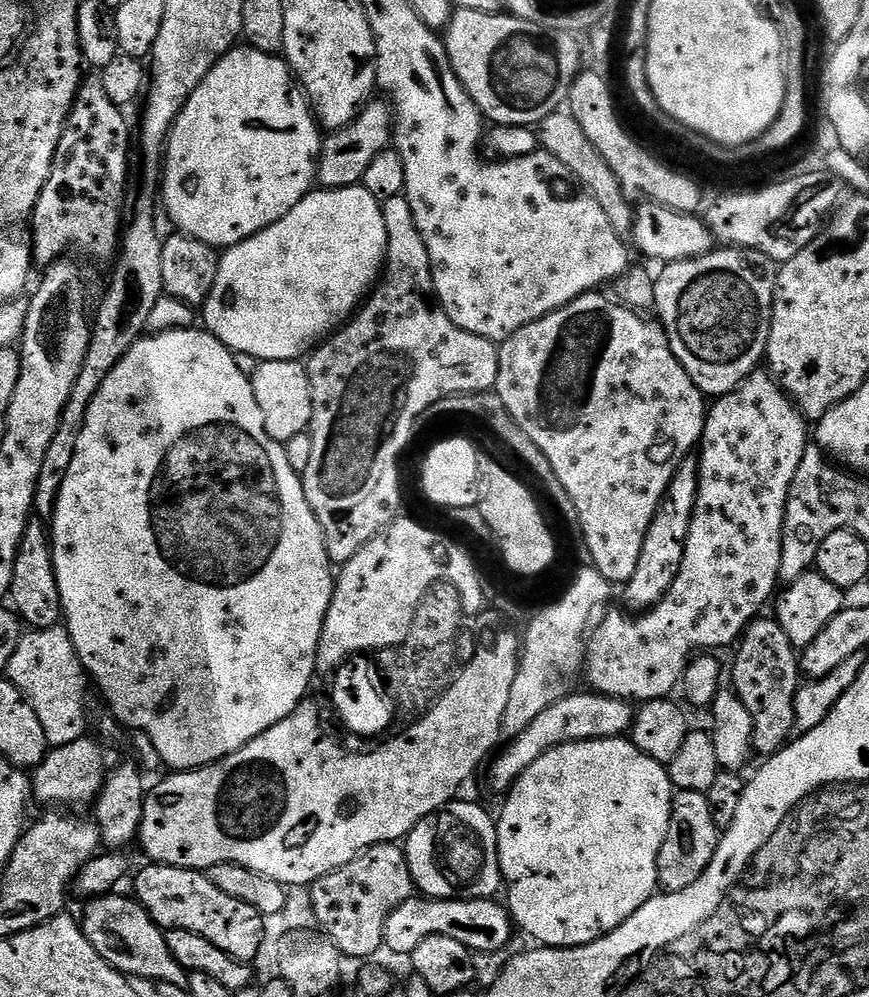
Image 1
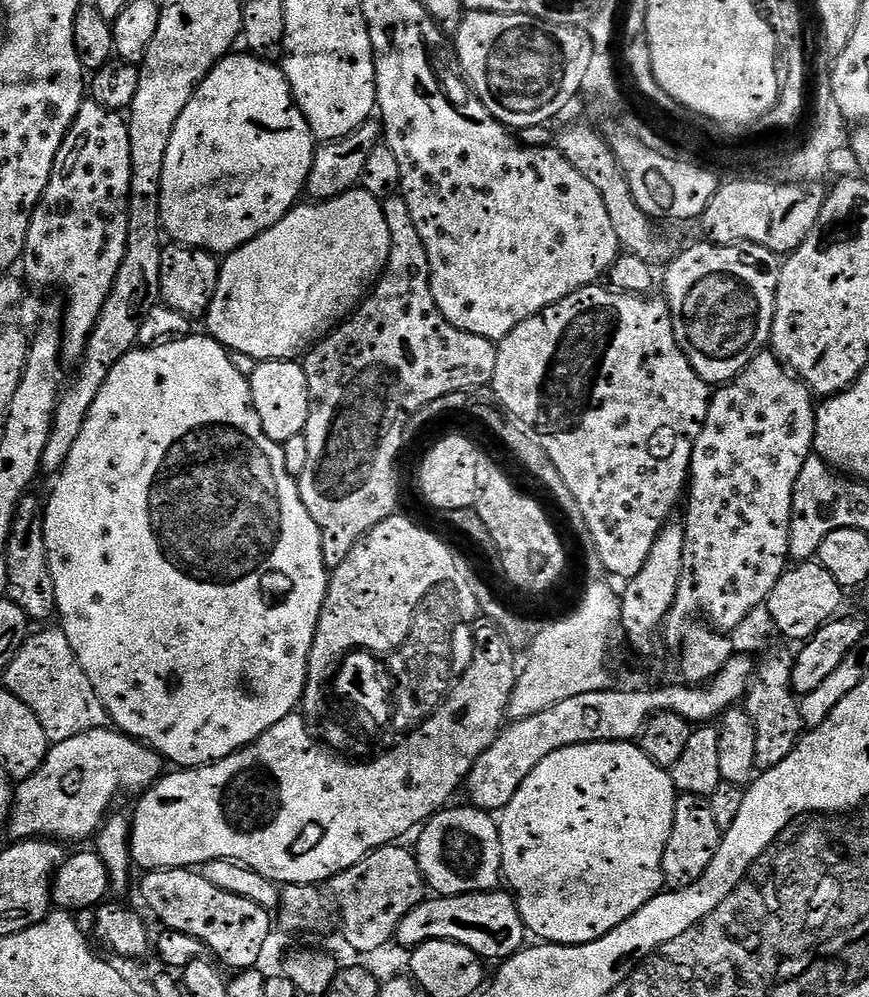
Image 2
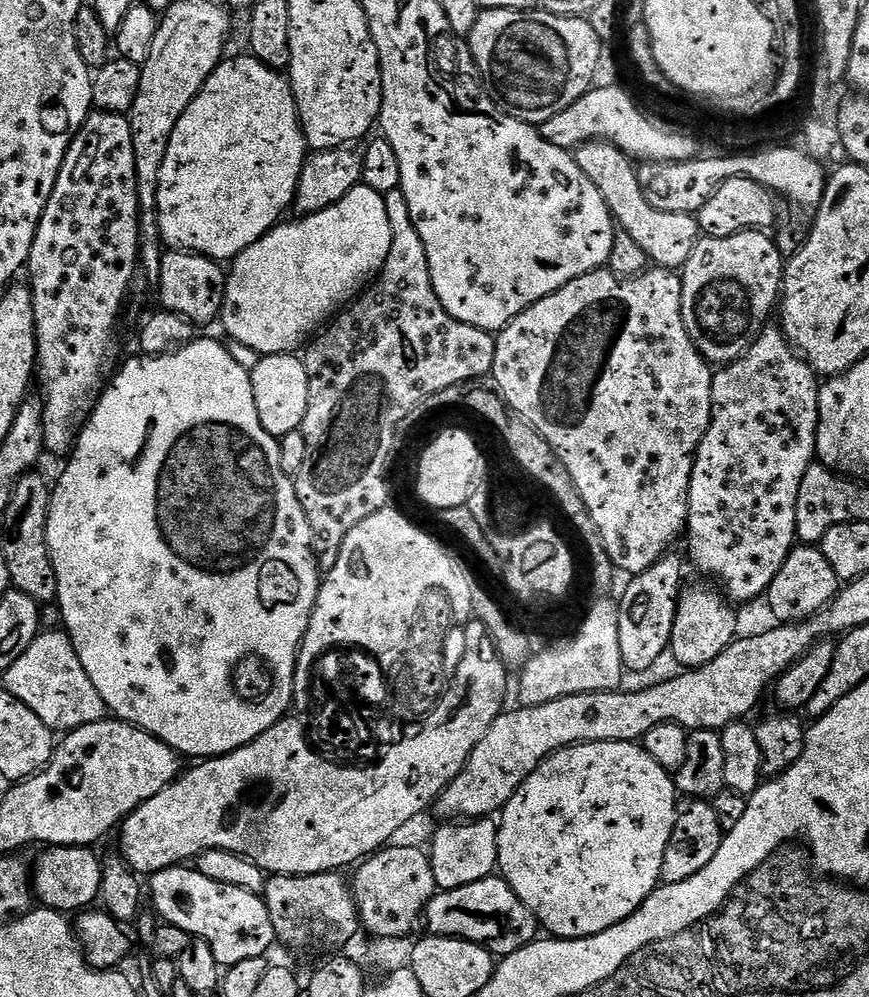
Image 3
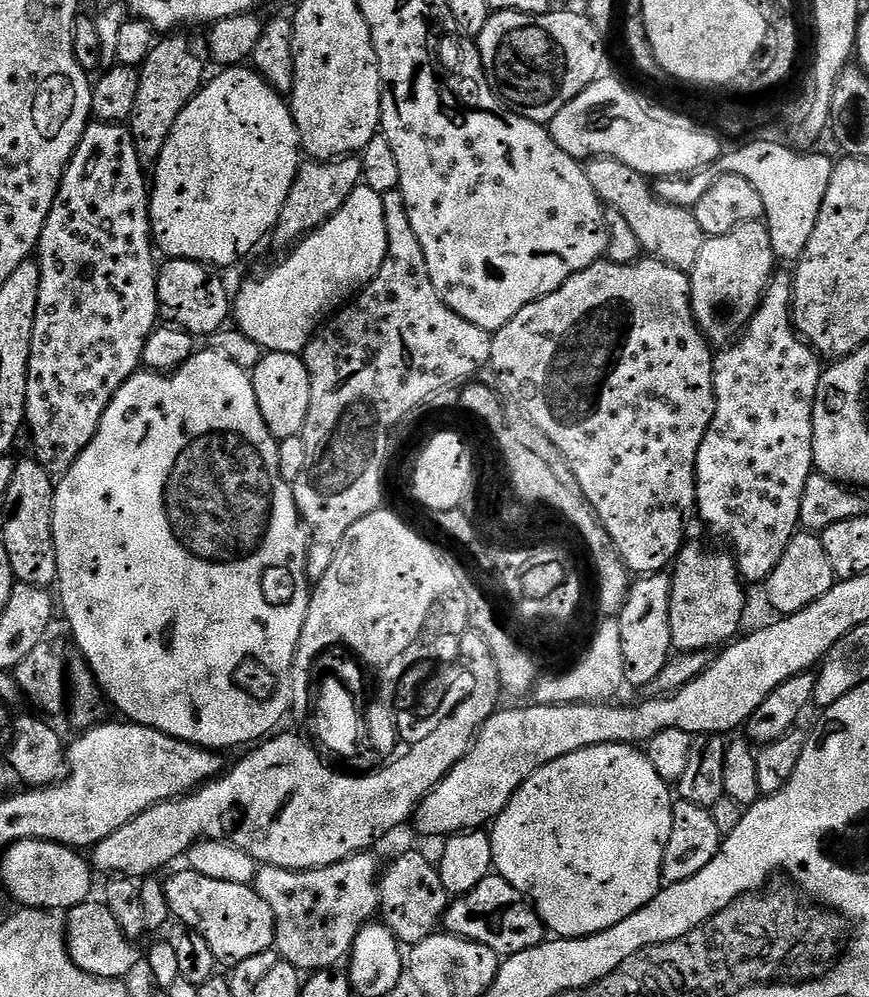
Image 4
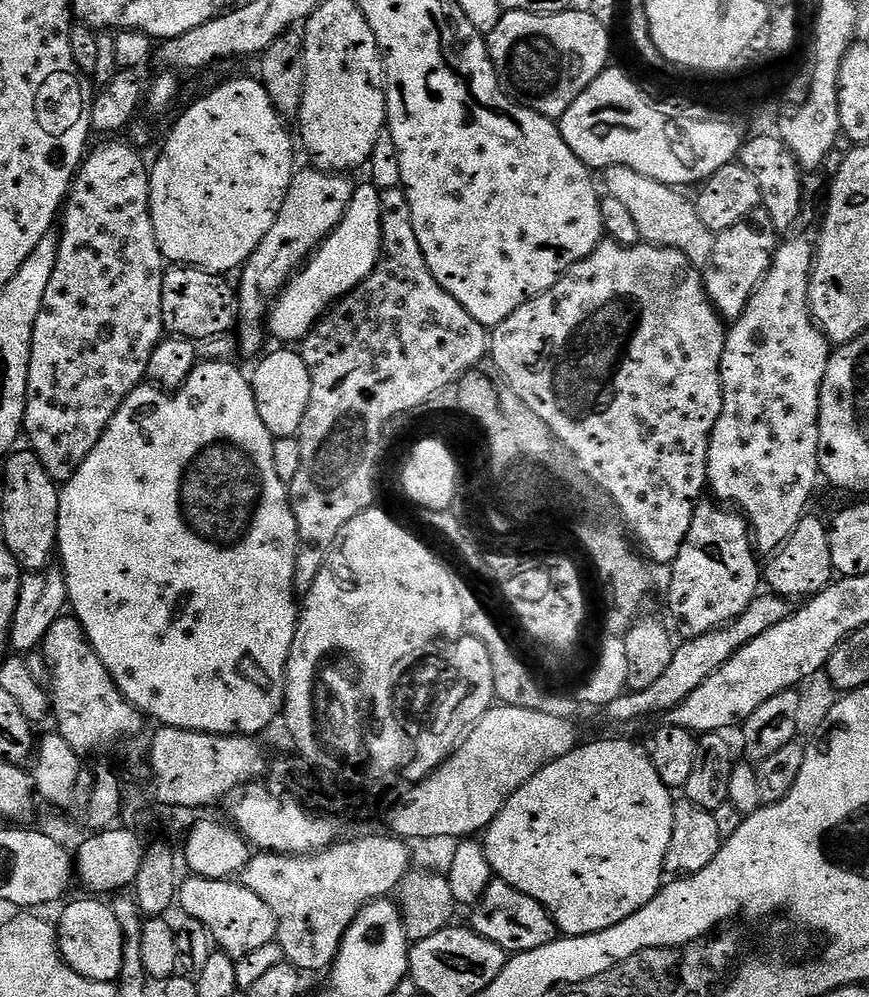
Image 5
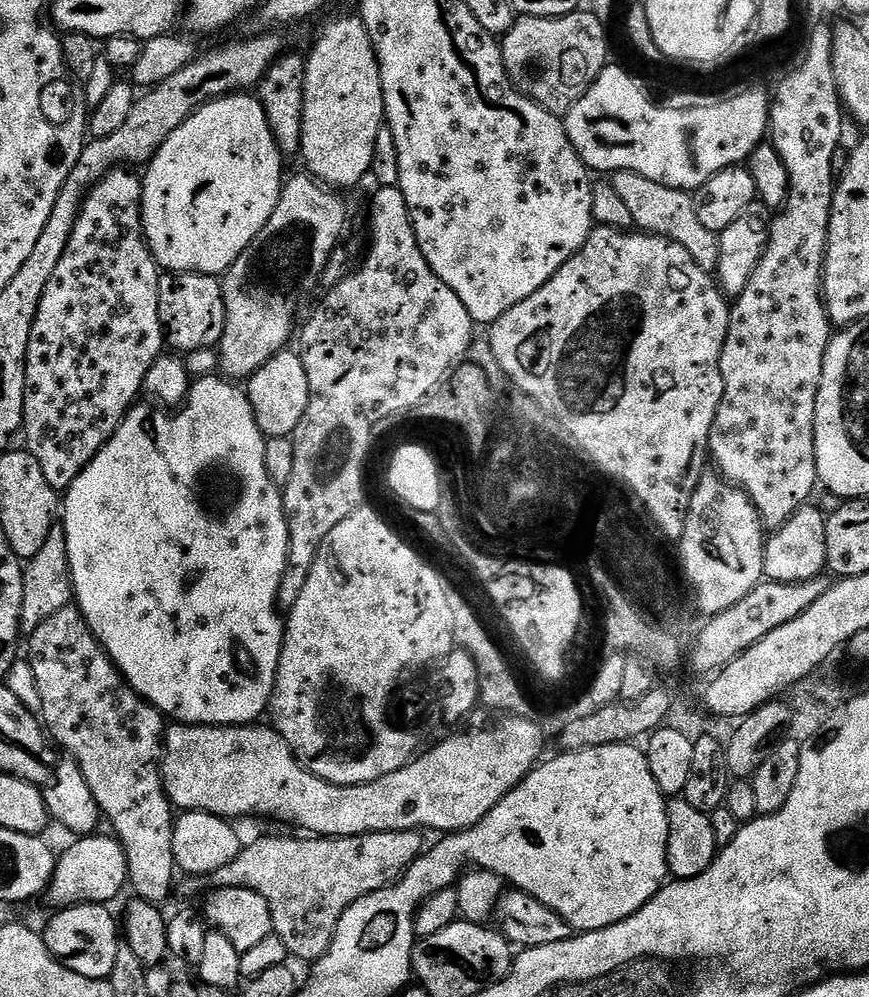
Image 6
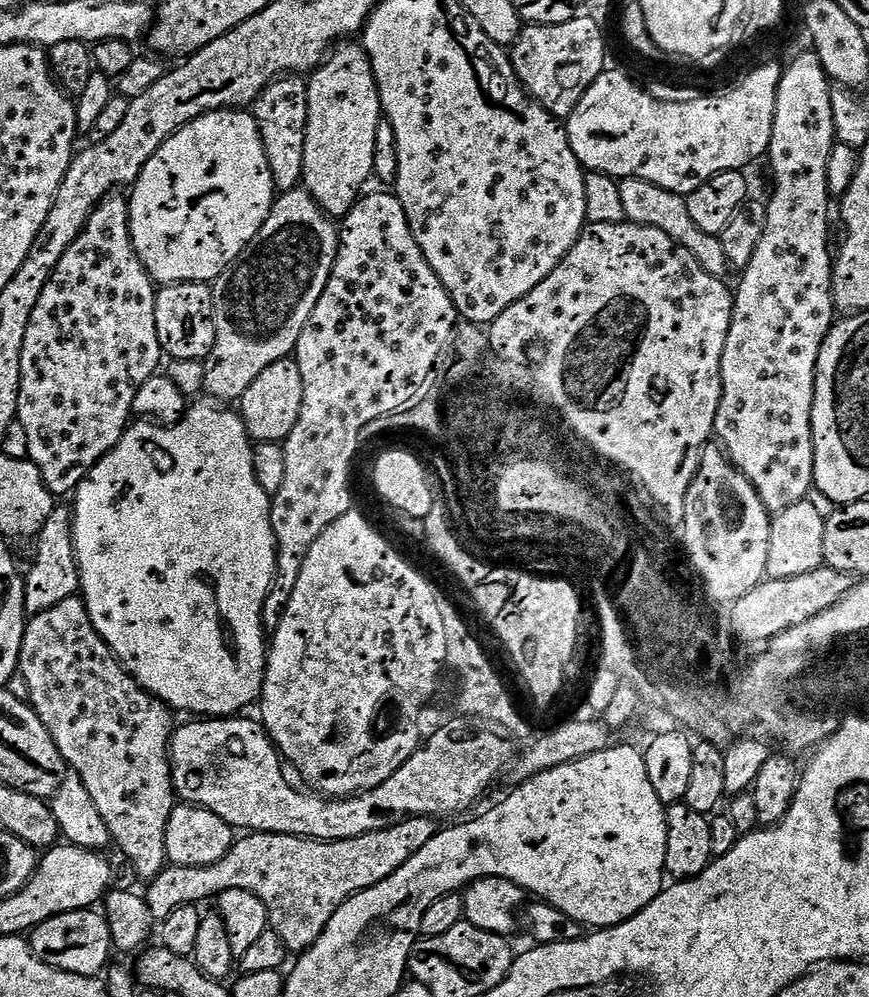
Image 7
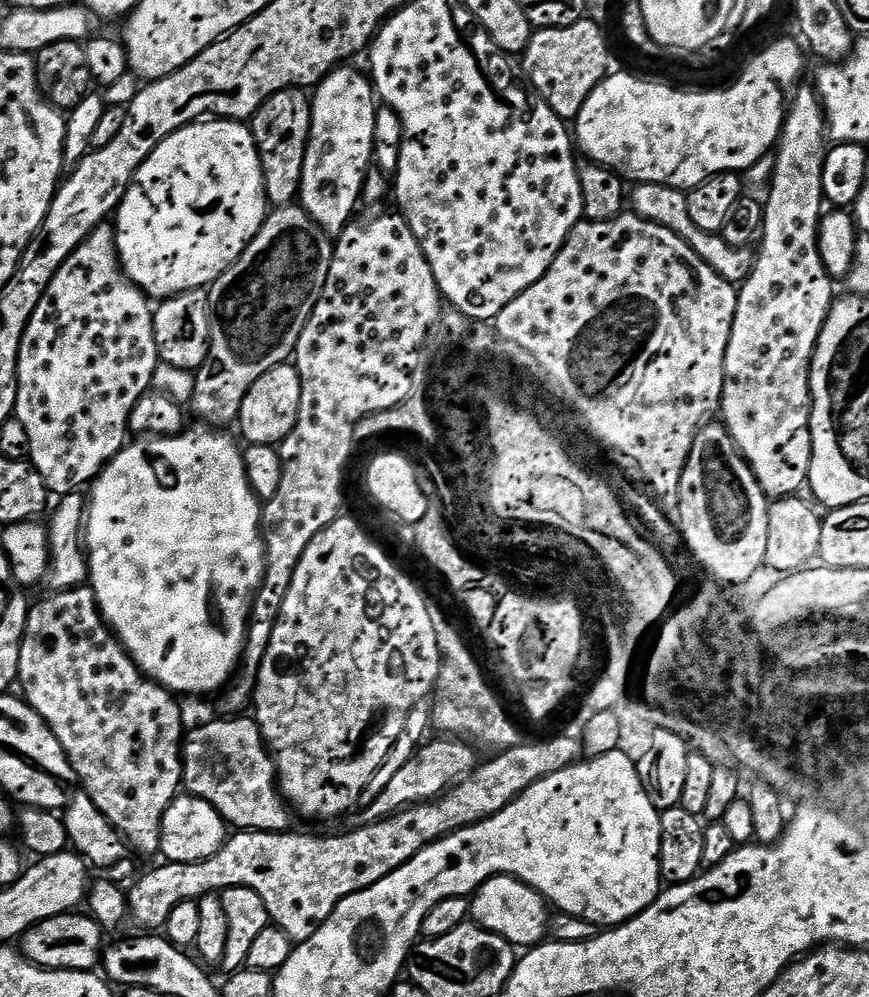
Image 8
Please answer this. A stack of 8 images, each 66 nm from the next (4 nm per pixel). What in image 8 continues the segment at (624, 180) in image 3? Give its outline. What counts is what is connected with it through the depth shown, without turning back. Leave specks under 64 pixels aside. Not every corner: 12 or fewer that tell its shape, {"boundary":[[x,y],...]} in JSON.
{"boundary":[[636,184],[631,211],[674,230],[726,282],[752,273],[756,252],[698,230],[681,189]]}

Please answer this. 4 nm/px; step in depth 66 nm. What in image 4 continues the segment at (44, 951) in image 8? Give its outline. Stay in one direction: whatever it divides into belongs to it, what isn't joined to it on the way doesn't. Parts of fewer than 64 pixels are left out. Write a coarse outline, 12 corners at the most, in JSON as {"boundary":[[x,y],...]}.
{"boundary":[[99,902],[67,913],[68,953],[82,970],[124,980],[137,945]]}

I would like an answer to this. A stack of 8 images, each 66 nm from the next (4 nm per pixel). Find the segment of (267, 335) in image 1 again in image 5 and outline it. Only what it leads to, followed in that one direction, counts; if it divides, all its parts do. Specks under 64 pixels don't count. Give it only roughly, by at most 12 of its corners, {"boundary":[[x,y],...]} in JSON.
{"boundary":[[361,183],[342,222],[266,316],[276,340],[303,341],[376,269],[381,191]]}

